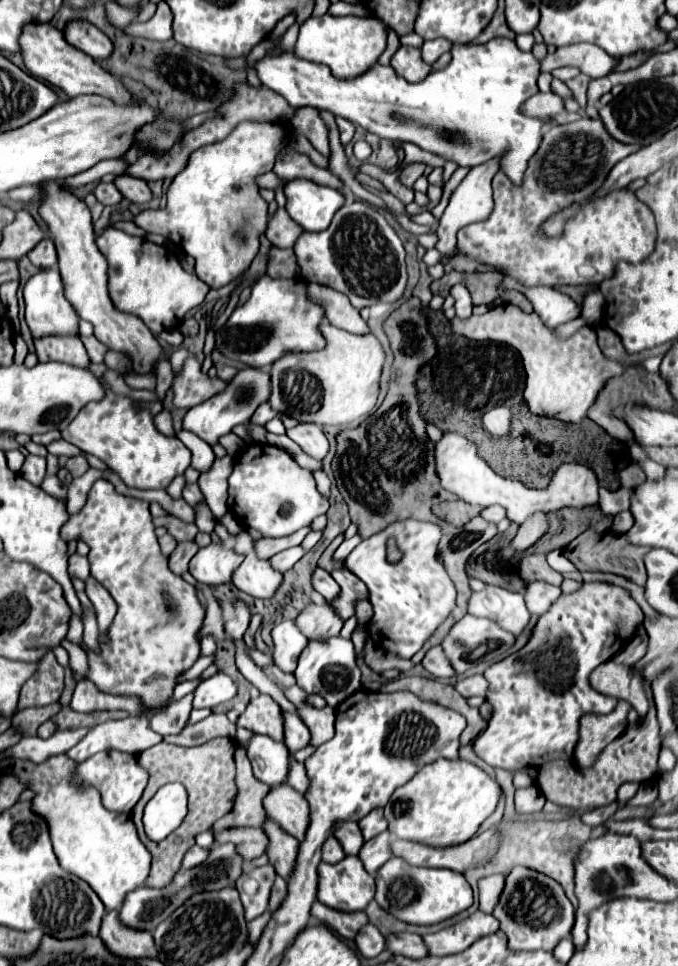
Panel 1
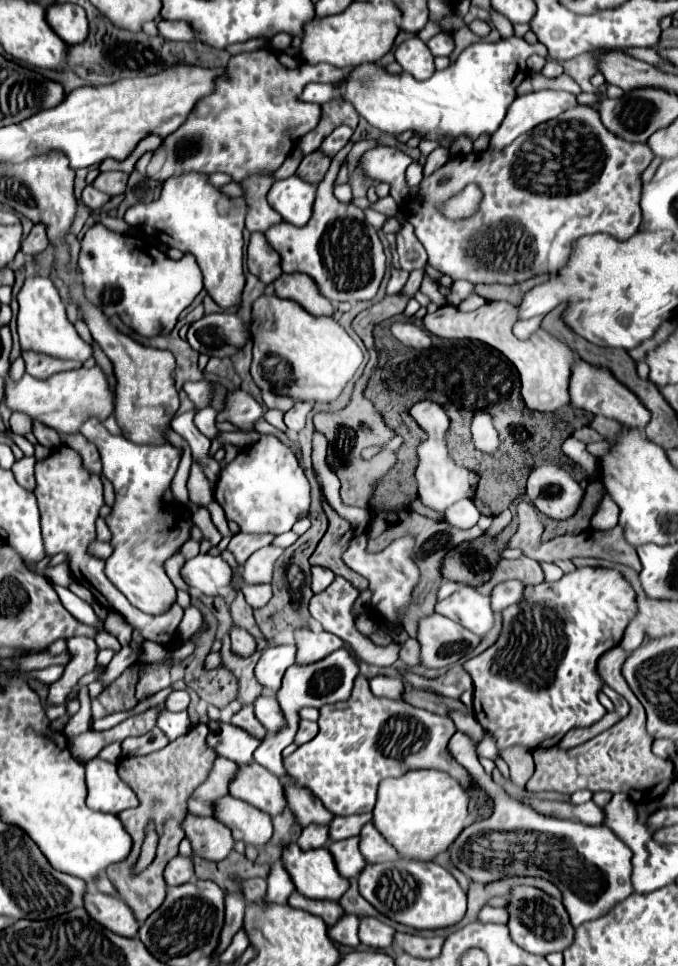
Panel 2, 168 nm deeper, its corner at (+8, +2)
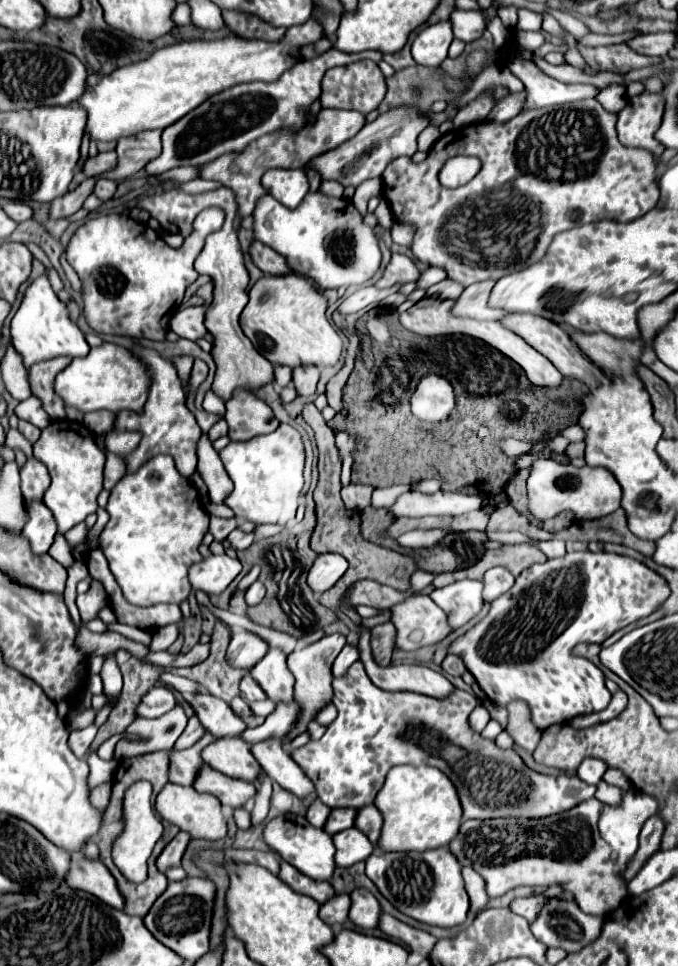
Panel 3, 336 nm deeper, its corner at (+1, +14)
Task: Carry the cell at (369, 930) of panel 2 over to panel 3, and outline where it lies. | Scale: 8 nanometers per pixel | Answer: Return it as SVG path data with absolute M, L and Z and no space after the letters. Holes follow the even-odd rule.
M353 890L351 894L351 910L349 910L349 920L357 924L359 928L377 928L379 918L381 918L381 906L369 890Z

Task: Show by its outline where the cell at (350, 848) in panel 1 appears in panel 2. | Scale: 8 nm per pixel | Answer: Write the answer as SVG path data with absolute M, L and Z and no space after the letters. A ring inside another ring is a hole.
M286 776L284 784L286 784L288 808L292 810L292 814L298 818L302 826L308 826L308 824L328 826L330 824L334 816L324 808L324 804L318 798L314 798L314 794L310 794L310 790L298 786L294 778L290 776Z

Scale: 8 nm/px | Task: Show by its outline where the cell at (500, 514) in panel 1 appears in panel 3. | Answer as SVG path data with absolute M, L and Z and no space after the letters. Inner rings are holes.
M405 492L389 508L393 516L459 516L483 508L483 498L479 494L465 492Z

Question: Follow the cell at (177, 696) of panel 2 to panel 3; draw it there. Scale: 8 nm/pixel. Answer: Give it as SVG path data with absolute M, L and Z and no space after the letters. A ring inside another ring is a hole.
M155 686L141 700L141 710L137 710L137 716L147 716L147 718L163 716L165 712L173 710L175 706L177 706L177 700L175 700L173 690L167 686Z

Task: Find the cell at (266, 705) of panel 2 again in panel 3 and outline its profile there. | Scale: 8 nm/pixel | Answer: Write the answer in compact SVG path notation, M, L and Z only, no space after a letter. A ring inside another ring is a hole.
M245 676L243 682L241 682L241 692L247 700L267 700L267 694L263 692L263 688L251 678L251 676Z

